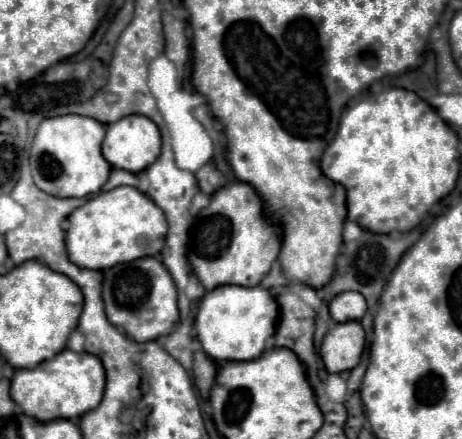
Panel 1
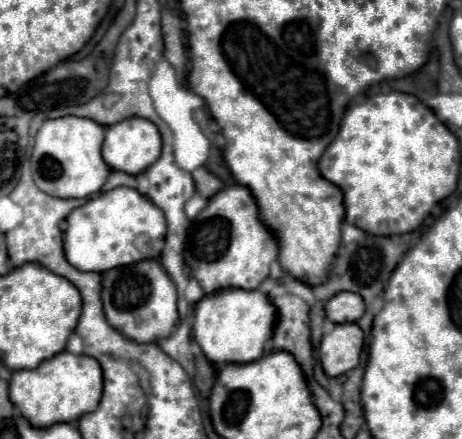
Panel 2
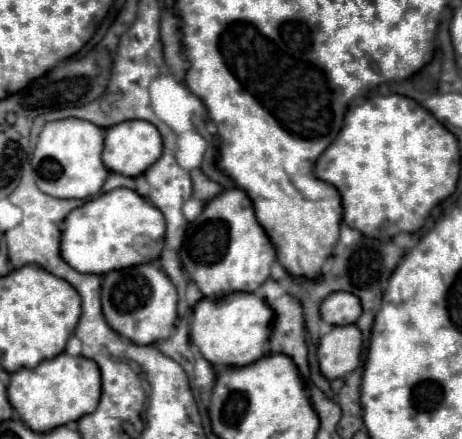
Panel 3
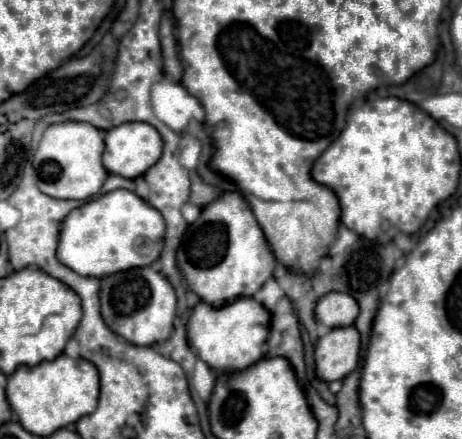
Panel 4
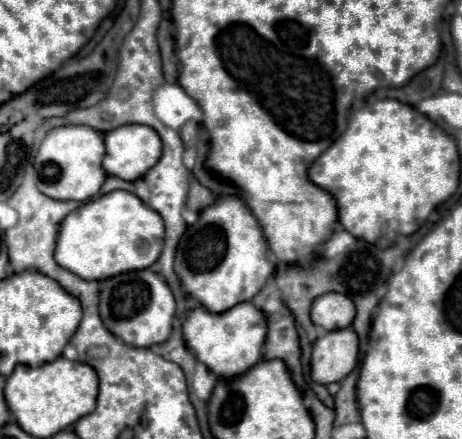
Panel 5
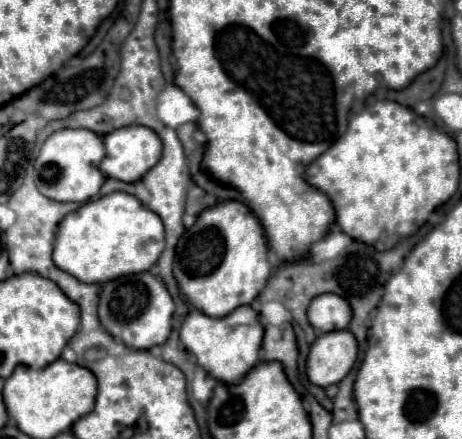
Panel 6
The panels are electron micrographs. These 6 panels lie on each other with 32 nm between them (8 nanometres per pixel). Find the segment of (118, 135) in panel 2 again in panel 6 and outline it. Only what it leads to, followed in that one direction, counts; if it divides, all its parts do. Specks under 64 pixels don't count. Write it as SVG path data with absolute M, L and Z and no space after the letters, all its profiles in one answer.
M126 126L114 130L104 136L104 146L106 146L106 158L100 162L100 170L104 176L122 182L138 182L162 156L160 138L146 126Z

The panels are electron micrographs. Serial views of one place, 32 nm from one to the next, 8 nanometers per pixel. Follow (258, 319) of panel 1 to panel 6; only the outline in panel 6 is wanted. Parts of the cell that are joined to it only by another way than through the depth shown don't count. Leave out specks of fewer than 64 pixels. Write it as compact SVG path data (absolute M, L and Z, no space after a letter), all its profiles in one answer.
M240 306L224 318L210 318L198 310L192 310L182 322L180 342L196 358L198 366L204 368L204 372L208 372L214 380L236 384L258 362L262 334L264 330L258 322L258 314L250 306Z

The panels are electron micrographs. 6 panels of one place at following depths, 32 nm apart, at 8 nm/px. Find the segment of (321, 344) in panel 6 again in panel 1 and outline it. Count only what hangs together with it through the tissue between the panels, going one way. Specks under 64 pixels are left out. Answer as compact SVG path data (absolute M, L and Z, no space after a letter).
M360 322L336 324L320 346L320 356L328 374L340 374L352 370L360 362L364 350L364 330Z

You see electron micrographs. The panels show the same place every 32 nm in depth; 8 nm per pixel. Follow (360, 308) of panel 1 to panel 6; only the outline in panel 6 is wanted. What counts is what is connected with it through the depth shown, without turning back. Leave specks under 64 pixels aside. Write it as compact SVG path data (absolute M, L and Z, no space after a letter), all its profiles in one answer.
M336 294L316 296L310 302L306 314L308 314L310 326L320 332L344 330L352 316L352 312L348 312L348 304L344 304L344 300L340 300L340 296Z

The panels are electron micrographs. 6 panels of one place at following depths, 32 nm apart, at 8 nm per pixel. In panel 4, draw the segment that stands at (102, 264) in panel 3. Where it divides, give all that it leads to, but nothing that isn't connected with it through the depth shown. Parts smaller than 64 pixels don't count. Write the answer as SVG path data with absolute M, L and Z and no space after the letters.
M112 190L72 210L60 230L56 258L86 278L104 278L130 268L150 266L164 246L164 218L130 190Z

